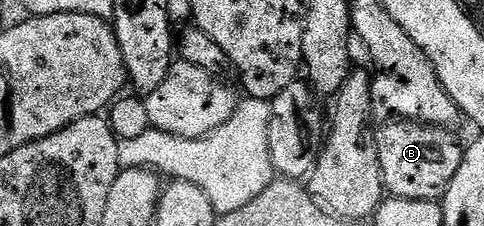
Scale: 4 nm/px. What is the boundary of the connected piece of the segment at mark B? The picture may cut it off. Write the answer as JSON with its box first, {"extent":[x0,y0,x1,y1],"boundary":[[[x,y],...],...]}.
{"extent":[376,120,465,202],"boundary":[[[393,120],[383,123],[376,130],[376,147],[385,191],[402,200],[435,202],[443,198],[465,152],[465,147],[456,143],[452,133],[451,129],[425,126],[423,122]]]}

